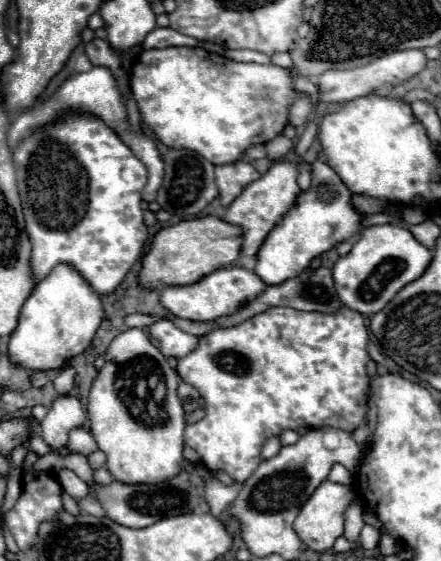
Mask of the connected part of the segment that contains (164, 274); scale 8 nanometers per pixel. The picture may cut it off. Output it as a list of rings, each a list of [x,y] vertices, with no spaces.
[[[217,216],[183,220],[175,226],[161,228],[151,242],[149,252],[141,260],[137,284],[143,290],[163,286],[187,286],[199,282],[203,276],[235,264],[241,250],[241,228],[223,222]]]

